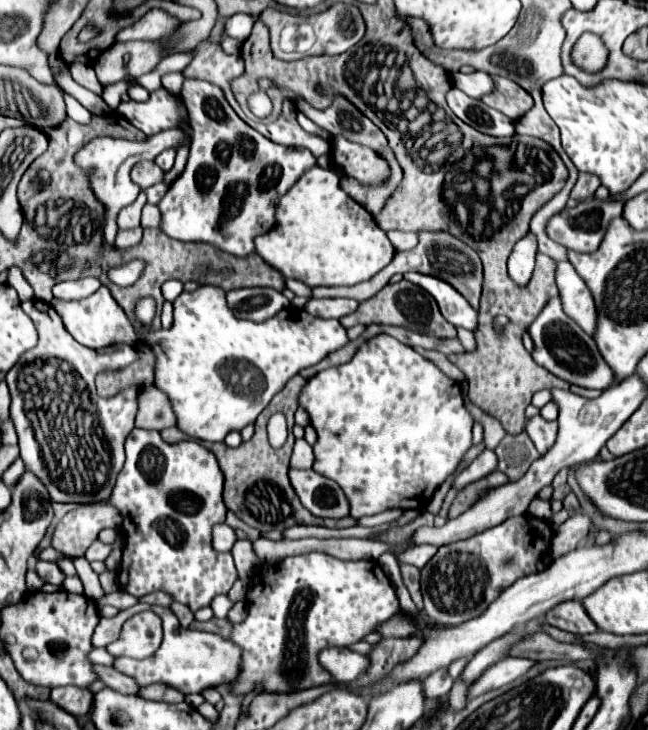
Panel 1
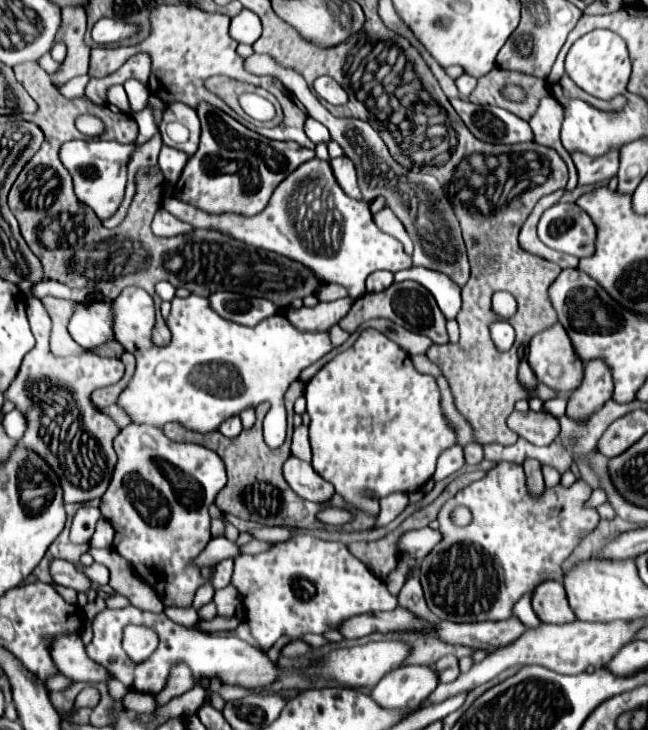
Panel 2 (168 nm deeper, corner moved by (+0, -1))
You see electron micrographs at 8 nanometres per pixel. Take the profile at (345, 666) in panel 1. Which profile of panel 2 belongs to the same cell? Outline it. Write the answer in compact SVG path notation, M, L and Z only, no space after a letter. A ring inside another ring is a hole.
M291 641L289 645L285 645L283 649L281 649L281 655L291 655L291 657L295 657L295 655L303 655L303 653L307 653L309 651L309 647L307 647L307 643L303 643L303 641Z

